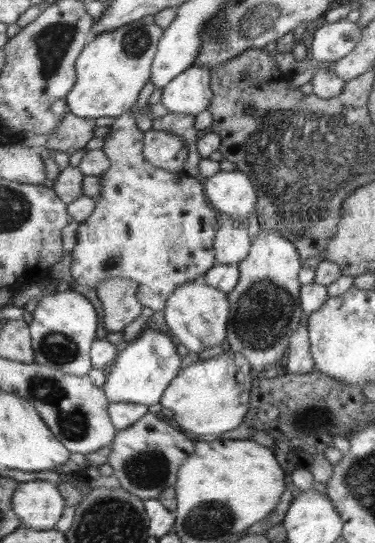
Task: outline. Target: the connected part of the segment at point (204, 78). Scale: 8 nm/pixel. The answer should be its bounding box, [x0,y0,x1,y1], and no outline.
[161,65,212,116]

